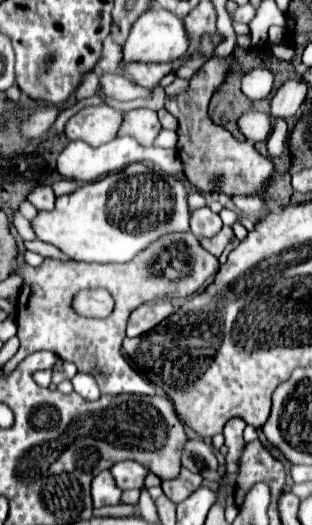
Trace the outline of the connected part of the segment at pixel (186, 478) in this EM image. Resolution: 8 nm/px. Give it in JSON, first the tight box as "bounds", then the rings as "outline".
{"bounds":[162,468,202,502],"outline":[[[182,468],[180,474],[172,480],[164,480],[162,482],[162,490],[164,494],[172,500],[172,502],[182,502],[186,496],[190,496],[196,488],[200,488],[202,484],[202,476],[190,472],[188,468]]]}

